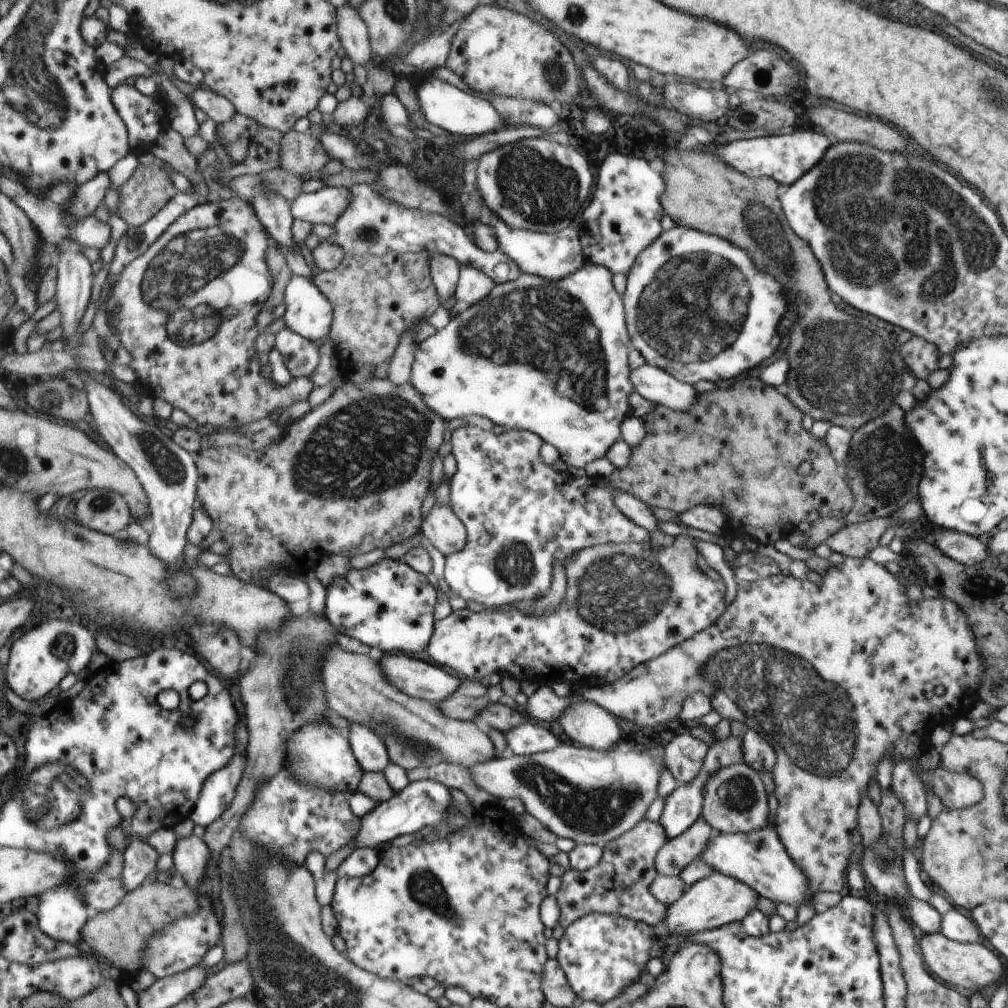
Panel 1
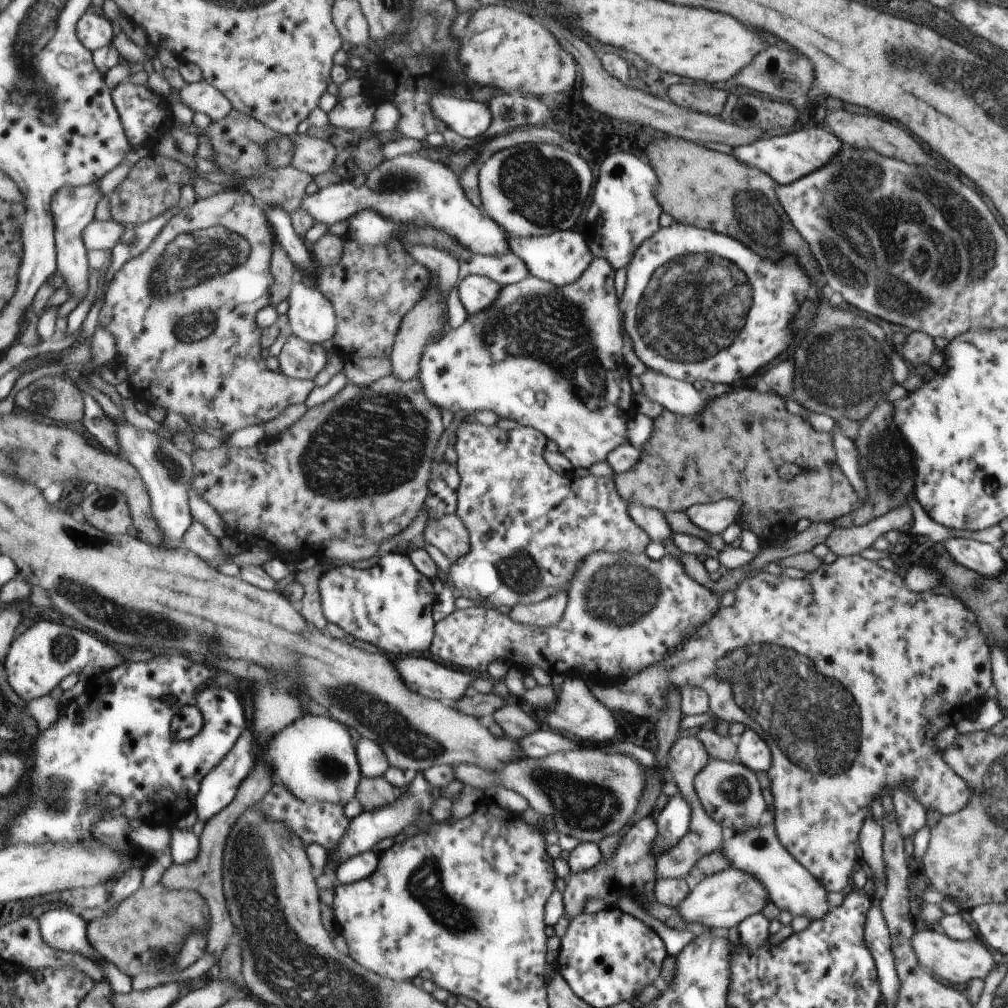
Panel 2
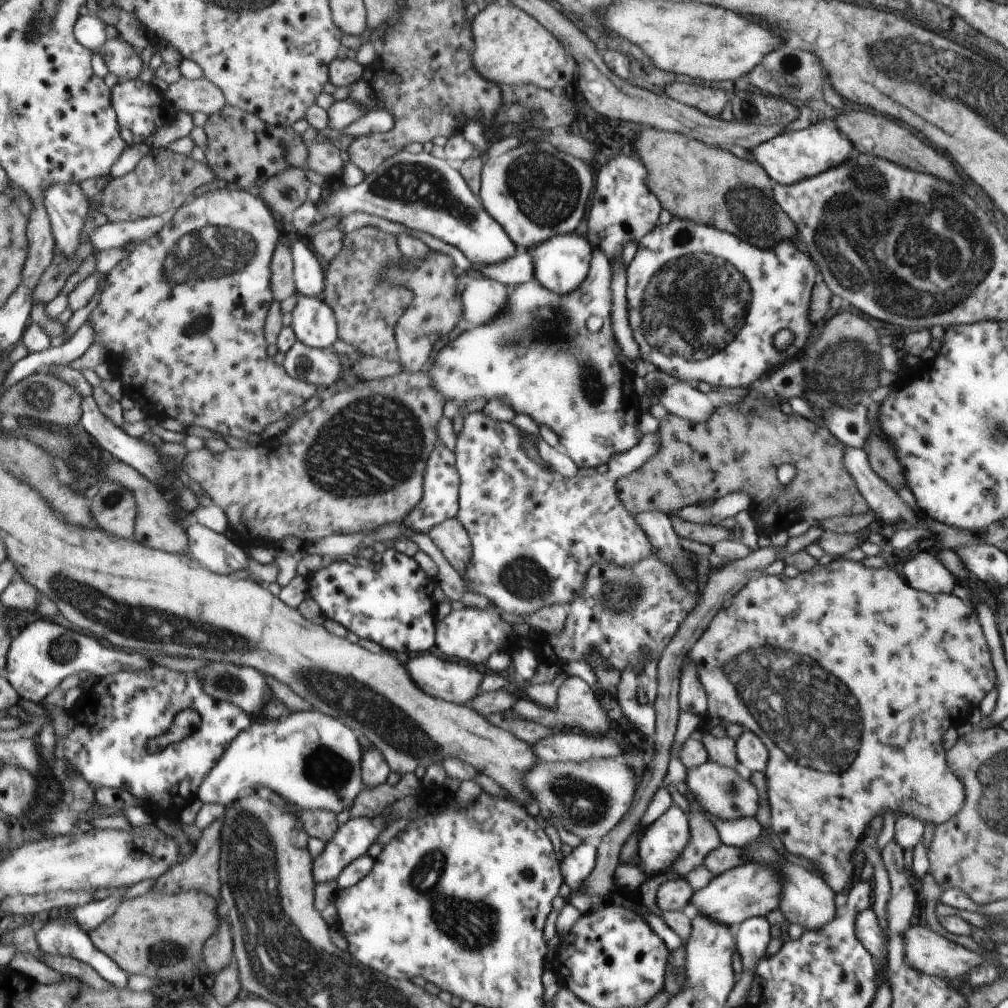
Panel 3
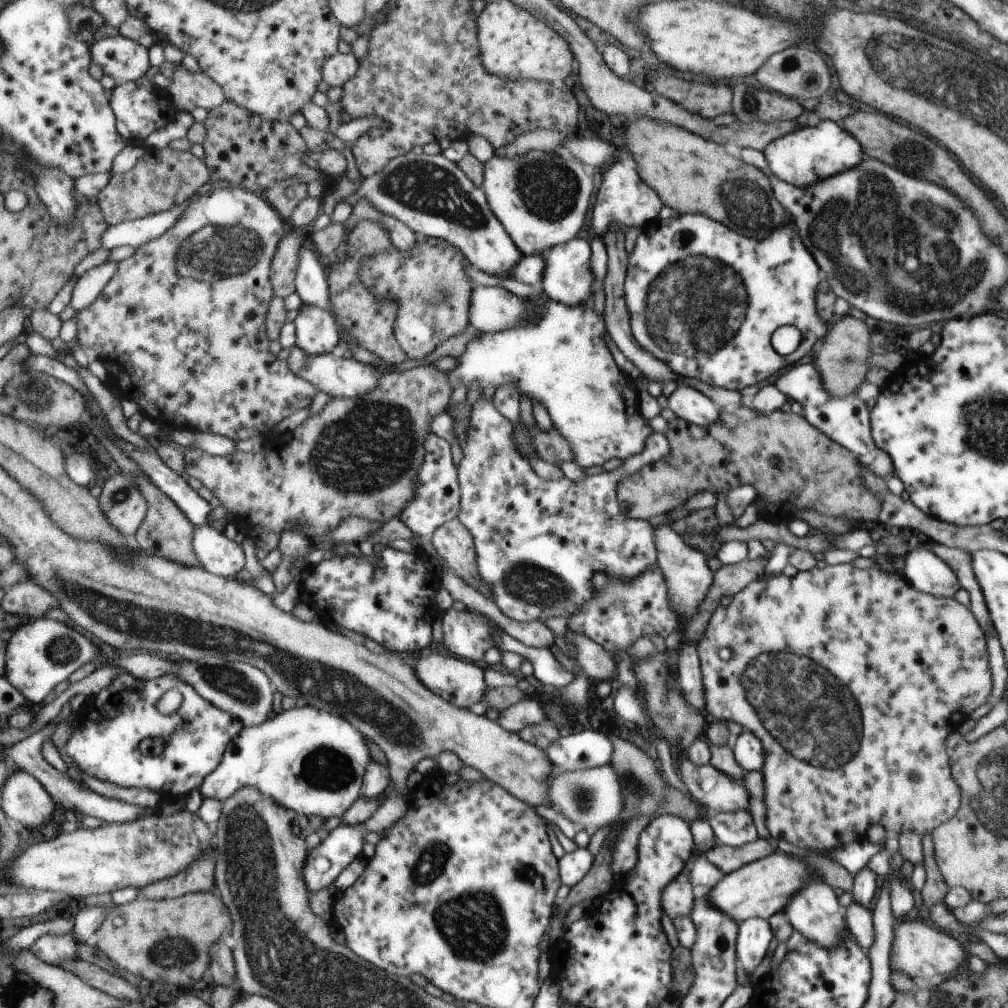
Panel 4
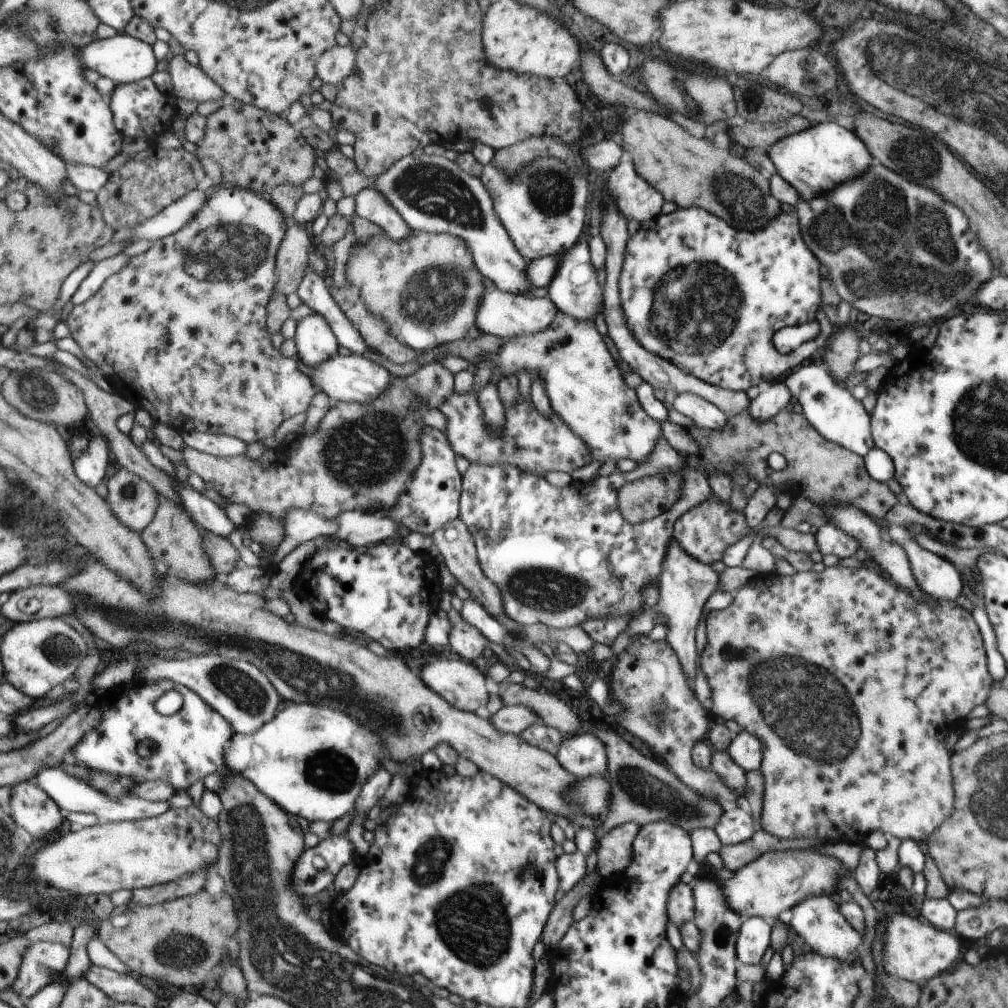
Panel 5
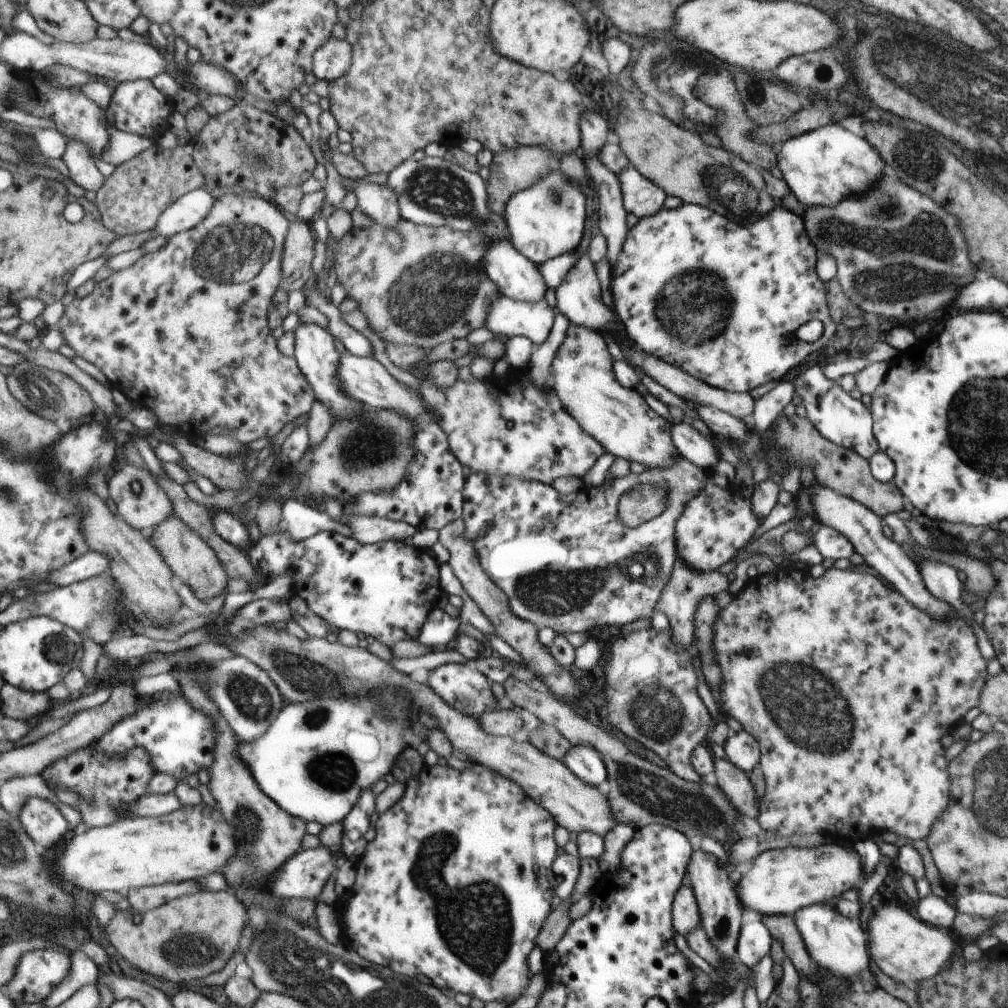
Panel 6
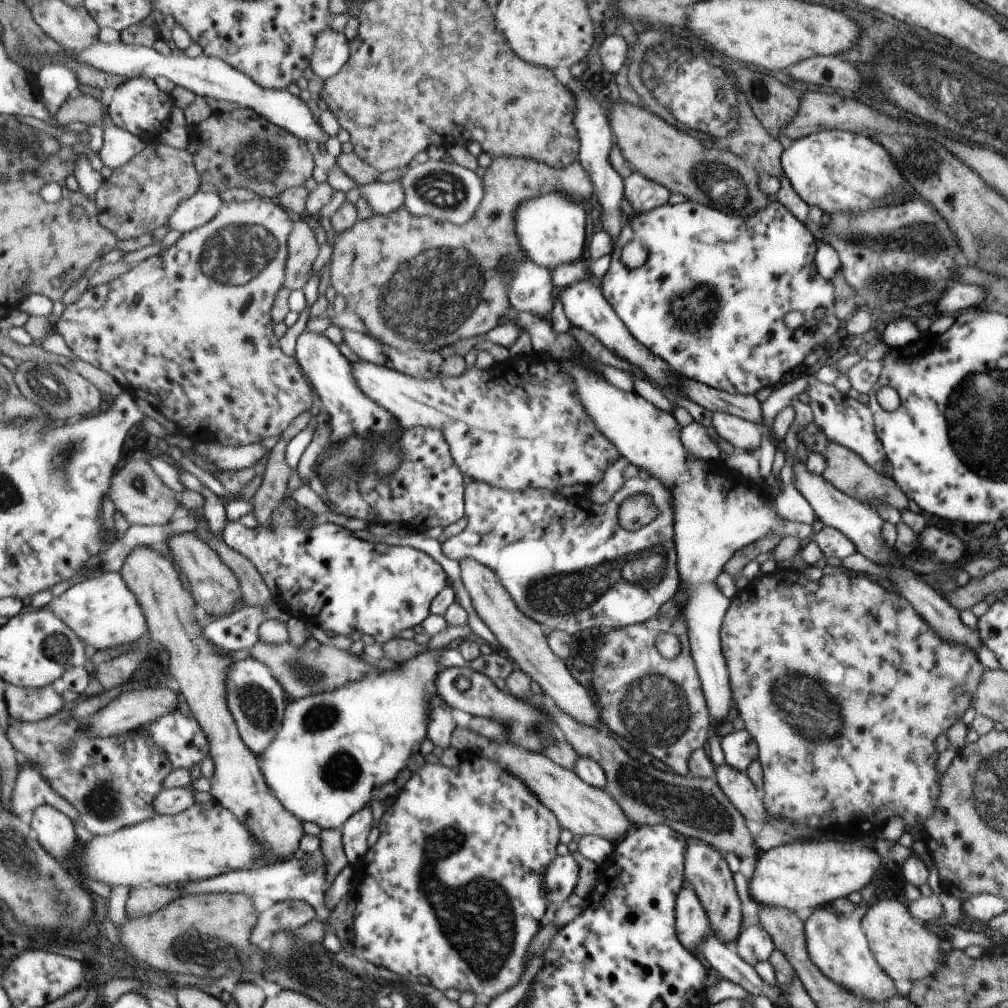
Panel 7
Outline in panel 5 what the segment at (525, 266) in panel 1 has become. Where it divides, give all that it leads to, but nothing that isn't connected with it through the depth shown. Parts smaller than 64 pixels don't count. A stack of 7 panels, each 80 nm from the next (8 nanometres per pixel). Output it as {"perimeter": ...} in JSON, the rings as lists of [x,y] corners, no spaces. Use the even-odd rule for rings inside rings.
{"perimeter":[[[577,243],[577,246],[573,246],[571,250],[566,251],[561,256],[562,259],[555,276],[552,277],[547,287],[547,296],[557,311],[561,311],[578,321],[591,321],[603,310],[603,287],[597,283],[596,269],[592,265],[588,245]]]}

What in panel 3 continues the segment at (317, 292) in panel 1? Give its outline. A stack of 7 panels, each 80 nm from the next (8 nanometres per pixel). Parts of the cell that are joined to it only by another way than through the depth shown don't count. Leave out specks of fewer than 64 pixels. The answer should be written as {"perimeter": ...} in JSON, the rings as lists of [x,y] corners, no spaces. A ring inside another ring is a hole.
{"perimeter":[[[296,293],[297,306],[292,313],[291,328],[297,339],[312,348],[330,348],[339,340],[336,312],[322,296]]]}

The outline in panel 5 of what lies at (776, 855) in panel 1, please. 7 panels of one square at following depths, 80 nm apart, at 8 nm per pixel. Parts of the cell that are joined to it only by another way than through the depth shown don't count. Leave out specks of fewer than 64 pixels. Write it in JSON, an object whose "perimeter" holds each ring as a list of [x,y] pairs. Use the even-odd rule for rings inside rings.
{"perimeter":[[[835,896],[807,897],[791,909],[788,926],[796,933],[800,943],[807,950],[840,963],[854,963],[858,960],[859,946],[863,944],[863,938],[840,913]]]}

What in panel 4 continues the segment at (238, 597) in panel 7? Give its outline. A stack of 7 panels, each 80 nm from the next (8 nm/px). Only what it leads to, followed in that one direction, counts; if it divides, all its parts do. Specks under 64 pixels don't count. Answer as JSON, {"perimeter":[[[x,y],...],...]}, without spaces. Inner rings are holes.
{"perimeter":[[[132,476],[135,484],[139,486],[141,494],[147,498],[149,502],[149,510],[147,510],[147,518],[141,524],[141,529],[137,530],[135,539],[136,545],[147,554],[157,554],[163,558],[169,558],[173,562],[179,562],[183,566],[194,568],[202,566],[195,554],[193,548],[193,534],[195,534],[195,524],[187,518],[187,515],[180,510],[175,502],[167,494],[164,494],[159,487],[154,485],[149,478],[145,476]]]}

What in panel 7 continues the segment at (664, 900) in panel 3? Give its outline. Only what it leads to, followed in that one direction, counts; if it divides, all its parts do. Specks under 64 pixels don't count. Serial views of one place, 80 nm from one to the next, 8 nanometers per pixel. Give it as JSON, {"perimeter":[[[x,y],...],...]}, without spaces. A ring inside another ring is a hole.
{"perimeter":[[[689,888],[677,894],[675,922],[677,940],[689,951],[696,952],[696,947],[711,935],[707,912],[701,907],[695,892]]]}

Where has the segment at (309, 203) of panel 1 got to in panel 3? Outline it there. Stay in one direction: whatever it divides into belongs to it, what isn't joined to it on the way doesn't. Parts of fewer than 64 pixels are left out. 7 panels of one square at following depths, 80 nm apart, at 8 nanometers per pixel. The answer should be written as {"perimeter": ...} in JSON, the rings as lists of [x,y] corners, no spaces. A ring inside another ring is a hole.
{"perimeter":[[[399,152],[380,170],[375,170],[375,176],[367,176],[357,186],[342,185],[338,190],[326,192],[326,197],[317,204],[320,219],[339,220],[343,216],[353,213],[367,213],[392,223],[399,223],[411,230],[417,230],[432,235],[449,245],[457,248],[459,252],[473,264],[495,264],[501,260],[507,260],[515,256],[515,244],[508,238],[504,228],[484,210],[479,196],[475,196],[467,184],[463,182],[456,164],[447,159],[435,158],[429,152],[411,154],[411,152]]]}

